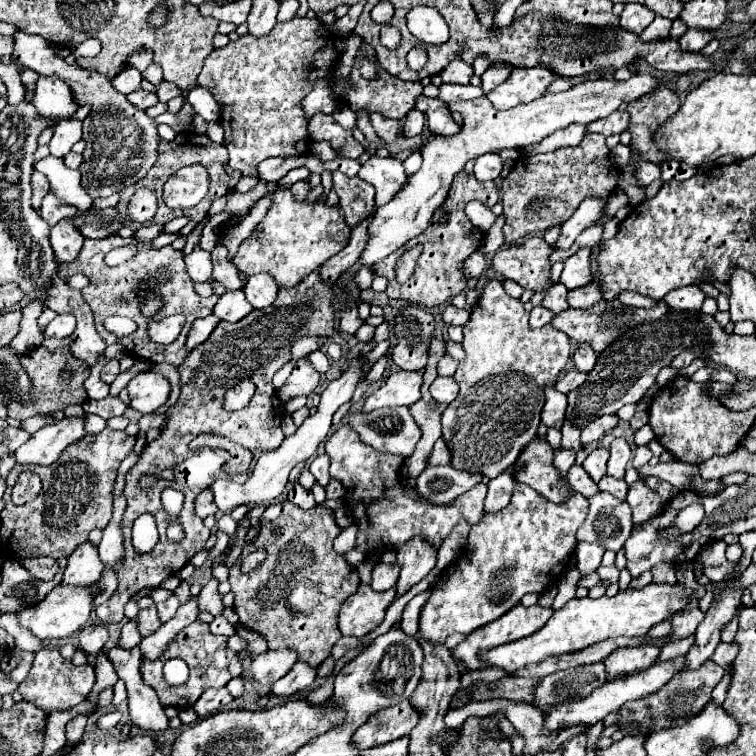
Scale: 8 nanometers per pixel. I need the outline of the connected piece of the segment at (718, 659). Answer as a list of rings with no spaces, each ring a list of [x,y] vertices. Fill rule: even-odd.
[[[721,642],[721,644],[715,648],[711,660],[713,660],[715,664],[727,668],[727,666],[735,660],[735,656],[737,656],[737,644],[725,644],[725,642]]]

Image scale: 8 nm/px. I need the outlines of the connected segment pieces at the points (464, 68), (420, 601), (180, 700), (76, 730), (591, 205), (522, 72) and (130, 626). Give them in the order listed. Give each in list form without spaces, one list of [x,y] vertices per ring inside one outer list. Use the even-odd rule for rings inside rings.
[[[455,58],[443,72],[441,78],[443,82],[453,82],[453,84],[469,84],[469,78],[473,76],[473,68],[465,64],[461,58]]]
[[[429,590],[427,592],[421,592],[417,594],[403,610],[403,620],[401,620],[401,630],[407,634],[407,636],[417,636],[419,632],[419,612],[423,608],[423,604],[427,602],[429,598]]]
[[[195,620],[193,624],[185,626],[175,640],[171,640],[171,644],[167,646],[167,652],[163,652],[163,656],[159,656],[159,660],[143,660],[141,658],[141,676],[143,680],[157,692],[159,700],[163,706],[173,706],[173,708],[191,708],[195,704],[195,700],[207,690],[207,688],[223,688],[227,686],[229,680],[241,676],[241,660],[239,656],[227,648],[227,638],[225,636],[215,636],[209,630],[209,624]],[[169,658],[181,658],[187,662],[189,666],[189,680],[181,686],[171,686],[165,682],[161,670],[163,664]]]
[[[75,716],[69,724],[67,724],[67,740],[69,742],[79,742],[81,740],[81,736],[83,736],[83,732],[85,732],[85,716]]]
[[[587,198],[587,200],[583,200],[579,204],[577,212],[563,224],[561,236],[557,240],[557,248],[559,250],[571,248],[571,244],[575,242],[575,238],[585,228],[597,224],[605,216],[605,206],[607,206],[607,200],[603,200],[603,198]]]
[[[513,68],[509,78],[487,94],[487,98],[495,108],[509,110],[523,102],[537,100],[557,78],[559,76],[547,68]]]
[[[129,620],[125,626],[123,626],[123,632],[121,632],[121,646],[123,648],[133,648],[135,644],[141,642],[141,634],[137,630],[137,620]]]

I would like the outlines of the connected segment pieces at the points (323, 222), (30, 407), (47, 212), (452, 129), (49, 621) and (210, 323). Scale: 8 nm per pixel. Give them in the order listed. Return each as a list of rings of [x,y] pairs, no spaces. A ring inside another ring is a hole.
[[[277,190],[273,192],[271,206],[265,218],[259,222],[257,230],[239,246],[235,264],[245,276],[269,272],[277,280],[279,288],[293,288],[325,260],[341,252],[349,244],[350,236],[351,229],[341,209],[339,206],[327,206],[325,196],[309,202],[297,200],[291,190]]]
[[[43,346],[29,350],[27,354],[21,356],[21,364],[23,370],[29,374],[29,380],[33,384],[33,396],[35,402],[33,404],[20,405],[20,402],[10,400],[7,405],[8,416],[17,418],[17,420],[25,420],[29,416],[37,416],[43,412],[53,412],[53,410],[65,410],[69,404],[83,404],[87,400],[85,388],[83,388],[83,380],[89,376],[89,372],[83,368],[85,364],[81,360],[73,360],[71,352],[65,348],[59,350],[47,350]],[[63,372],[71,372],[71,380],[63,380],[61,374]]]
[[[47,194],[43,198],[43,204],[41,204],[41,210],[39,210],[39,216],[49,224],[57,224],[59,220],[63,218],[73,218],[77,214],[77,208],[75,206],[69,206],[69,204],[63,204],[59,198],[55,198],[53,194]]]
[[[419,96],[415,108],[421,110],[421,112],[427,116],[427,126],[429,126],[429,130],[431,130],[433,134],[453,136],[453,134],[459,132],[459,128],[461,128],[461,124],[453,120],[453,116],[451,116],[451,112],[447,110],[445,102],[439,100],[439,98]]]
[[[59,584],[55,586],[47,598],[43,602],[39,602],[35,608],[25,608],[21,612],[17,612],[21,624],[25,628],[29,628],[37,638],[45,640],[55,640],[55,638],[67,638],[71,636],[75,630],[79,630],[87,618],[89,618],[89,612],[91,612],[91,604],[93,604],[93,598],[99,594],[99,586],[93,584],[93,586],[69,586],[69,584]]]
[[[213,314],[195,320],[193,326],[191,326],[191,330],[189,330],[189,336],[187,336],[187,350],[193,350],[201,342],[205,342],[209,338],[209,334],[215,330],[217,324],[219,324],[219,318],[213,316]]]

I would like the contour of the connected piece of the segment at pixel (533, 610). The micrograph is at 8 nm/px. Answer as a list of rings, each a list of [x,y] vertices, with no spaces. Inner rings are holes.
[[[519,604],[519,606],[515,606],[513,610],[509,610],[505,616],[501,616],[499,620],[495,620],[495,622],[483,626],[483,628],[477,628],[475,632],[471,632],[471,634],[465,638],[465,642],[461,642],[461,644],[453,650],[453,658],[455,658],[455,660],[461,660],[467,670],[481,670],[481,668],[487,666],[487,664],[483,664],[483,660],[479,660],[479,652],[481,652],[481,650],[491,650],[491,648],[497,648],[497,646],[501,646],[501,644],[515,642],[515,640],[521,640],[521,638],[525,638],[525,636],[535,634],[537,630],[541,630],[541,628],[547,624],[547,620],[551,618],[551,614],[553,614],[551,608],[541,608],[539,604],[535,604],[535,606],[531,606],[531,608],[525,608],[523,604]]]

